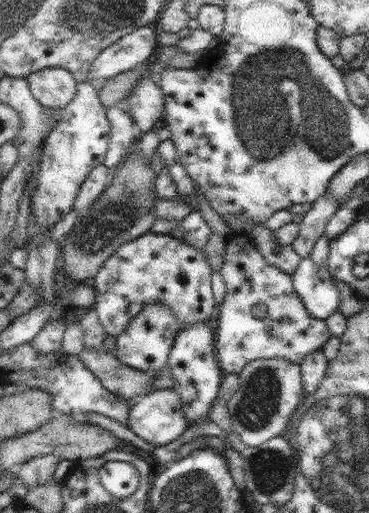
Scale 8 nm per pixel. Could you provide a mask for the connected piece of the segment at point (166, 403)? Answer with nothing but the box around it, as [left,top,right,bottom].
[128,388,188,446]

